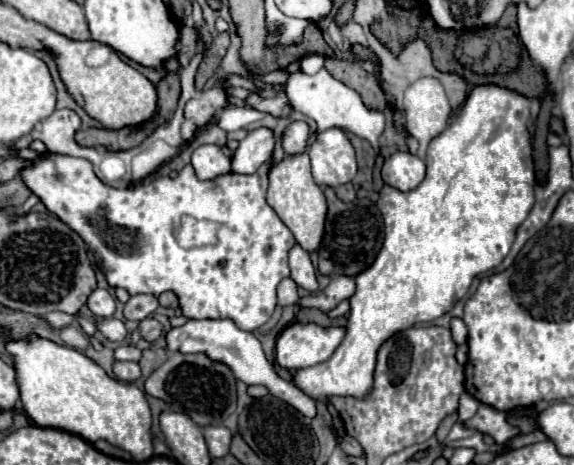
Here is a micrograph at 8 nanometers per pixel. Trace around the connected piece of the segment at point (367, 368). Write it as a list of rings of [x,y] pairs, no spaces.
[[[498,85],[474,87],[470,91],[466,103],[456,113],[452,125],[430,143],[428,155],[426,155],[428,171],[426,171],[424,181],[414,191],[408,191],[408,193],[396,191],[390,185],[382,187],[380,199],[378,199],[376,205],[380,209],[382,217],[384,217],[386,237],[384,237],[384,243],[382,243],[382,249],[380,249],[378,257],[374,259],[374,265],[370,265],[370,269],[364,269],[356,277],[356,293],[350,297],[350,317],[348,317],[348,323],[346,323],[344,341],[338,345],[338,349],[334,351],[334,355],[328,361],[318,363],[314,367],[298,369],[292,375],[292,385],[298,385],[298,389],[302,389],[302,393],[306,393],[310,399],[324,401],[324,403],[328,403],[330,397],[358,397],[358,399],[368,397],[370,389],[372,389],[372,383],[374,383],[374,375],[372,373],[374,373],[374,365],[376,365],[376,355],[378,355],[378,349],[382,347],[382,343],[388,341],[394,333],[400,333],[402,329],[410,329],[416,323],[426,323],[426,321],[432,321],[434,317],[446,315],[454,307],[454,303],[468,293],[468,289],[470,289],[470,285],[472,285],[472,281],[474,281],[474,277],[478,273],[486,273],[492,267],[502,263],[502,259],[508,255],[508,251],[510,251],[510,247],[514,243],[514,233],[516,233],[518,225],[528,217],[528,213],[530,213],[530,209],[534,205],[534,163],[532,163],[532,145],[530,145],[528,131],[526,131],[526,123],[528,123],[528,117],[530,117],[528,103],[530,103],[528,97],[522,97],[522,95],[514,93],[514,91],[508,91],[508,89],[498,87]]]

